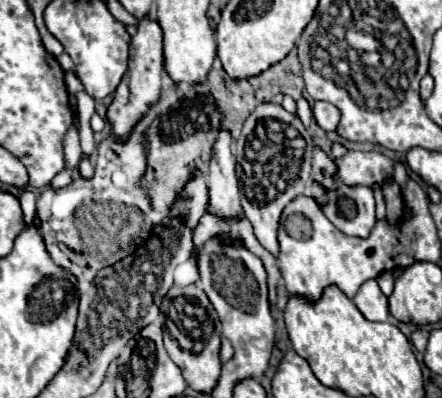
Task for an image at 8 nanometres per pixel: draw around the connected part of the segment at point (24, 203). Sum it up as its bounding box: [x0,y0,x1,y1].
[21,190,37,222]

